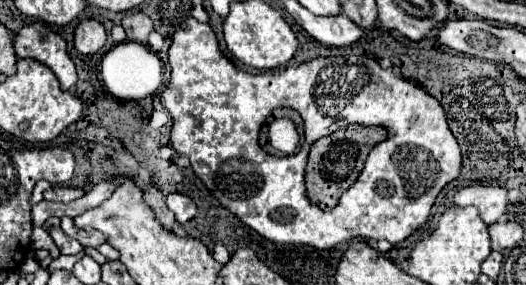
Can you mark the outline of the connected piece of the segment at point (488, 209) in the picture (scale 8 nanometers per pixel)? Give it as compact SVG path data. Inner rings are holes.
M472 185L464 187L454 195L458 207L474 205L480 211L480 217L486 225L496 223L506 213L506 189L504 187L482 187Z

